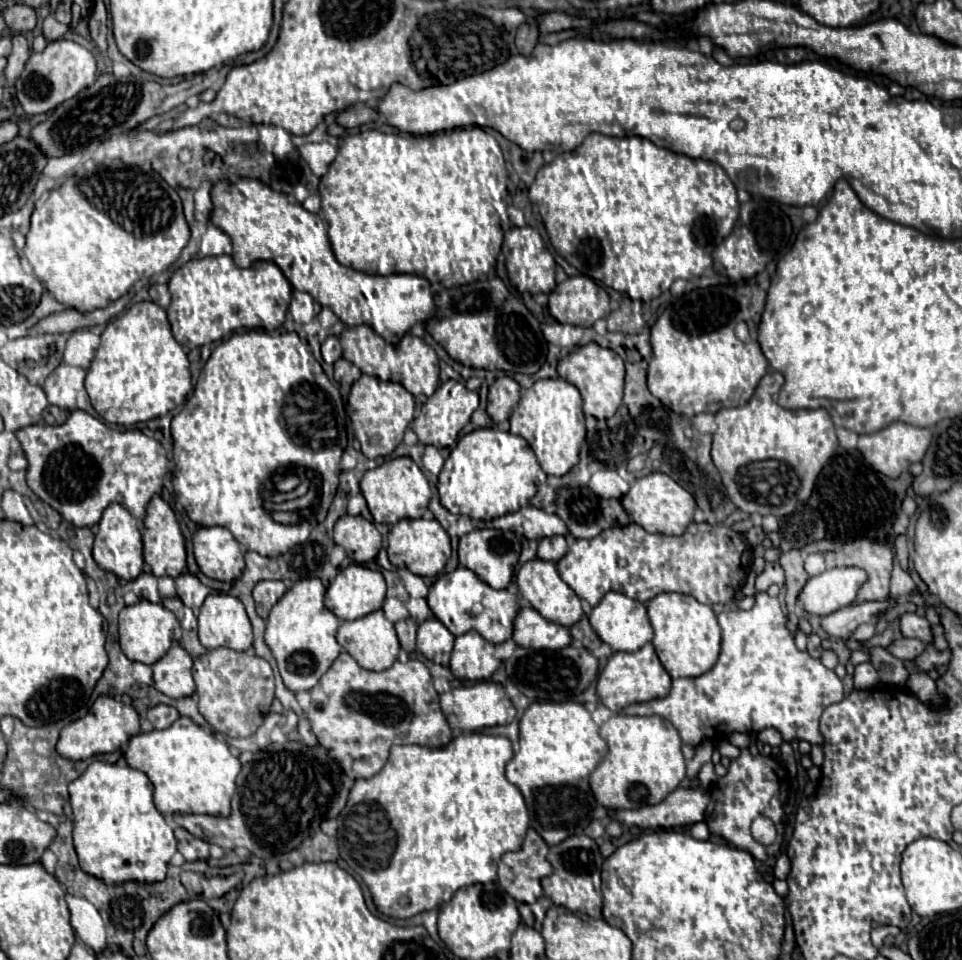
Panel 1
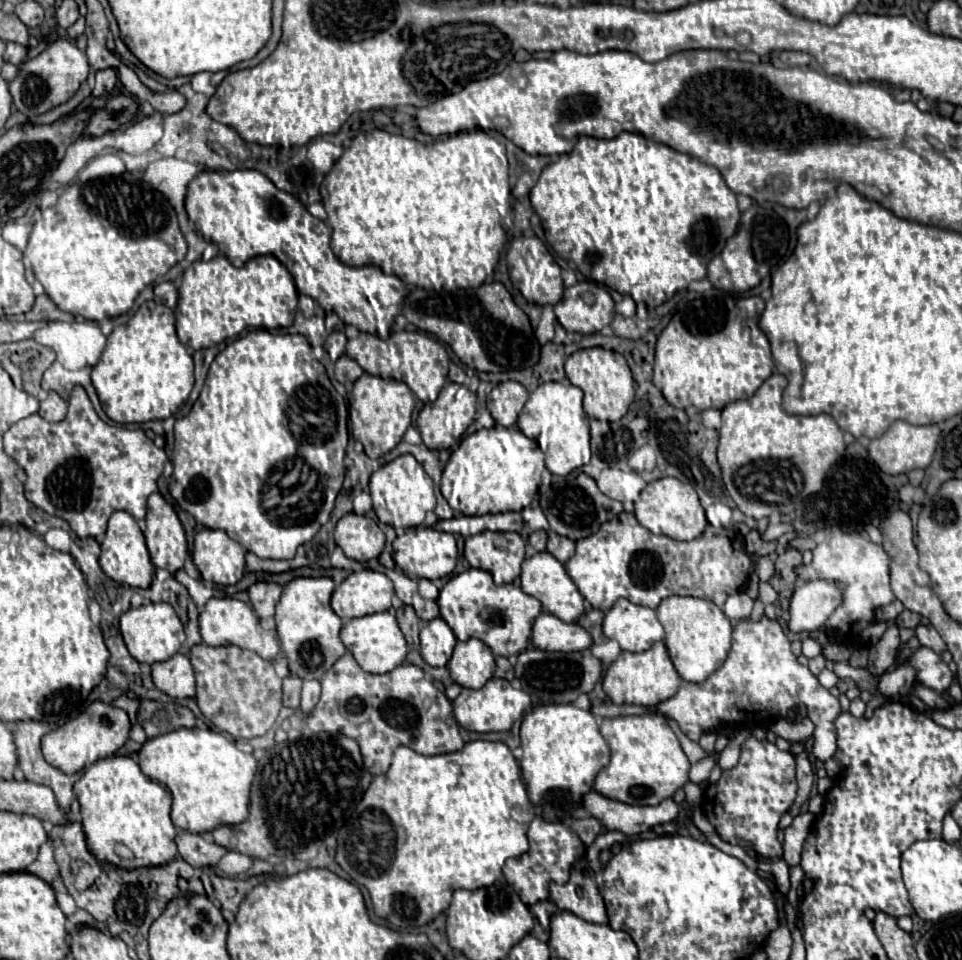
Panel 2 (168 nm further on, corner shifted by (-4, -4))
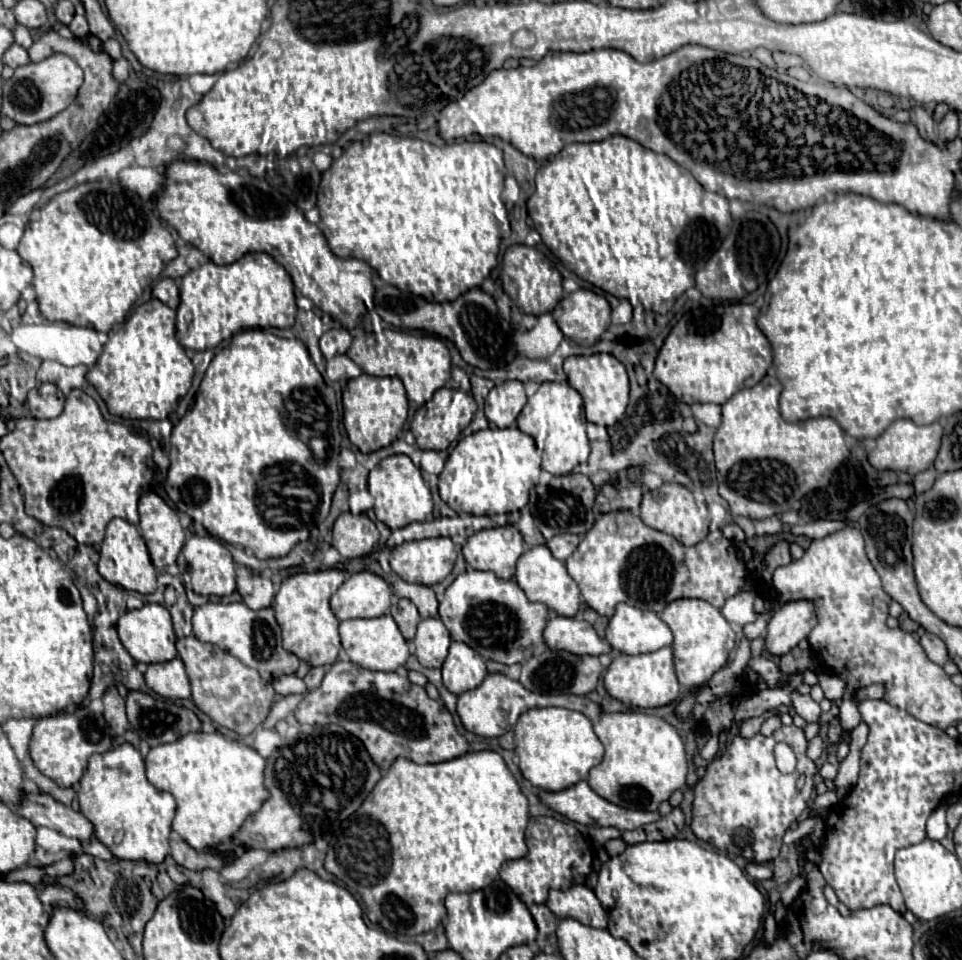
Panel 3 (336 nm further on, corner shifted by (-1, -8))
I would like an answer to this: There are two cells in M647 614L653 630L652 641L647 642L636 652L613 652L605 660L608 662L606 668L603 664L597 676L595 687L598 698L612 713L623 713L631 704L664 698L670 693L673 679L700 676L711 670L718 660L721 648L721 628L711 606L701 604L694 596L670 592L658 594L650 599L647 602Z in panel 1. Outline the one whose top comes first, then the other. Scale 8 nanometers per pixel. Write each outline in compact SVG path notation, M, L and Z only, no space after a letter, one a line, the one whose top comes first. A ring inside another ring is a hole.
M663 593L647 602L647 614L653 630L651 643L672 679L695 678L714 667L721 648L721 628L711 606L701 604L694 596Z
M647 642L636 652L613 652L605 662L608 664L606 668L604 664L600 668L595 687L598 698L612 713L623 713L631 704L650 702L650 700L664 698L670 693L673 679L660 663L651 642Z

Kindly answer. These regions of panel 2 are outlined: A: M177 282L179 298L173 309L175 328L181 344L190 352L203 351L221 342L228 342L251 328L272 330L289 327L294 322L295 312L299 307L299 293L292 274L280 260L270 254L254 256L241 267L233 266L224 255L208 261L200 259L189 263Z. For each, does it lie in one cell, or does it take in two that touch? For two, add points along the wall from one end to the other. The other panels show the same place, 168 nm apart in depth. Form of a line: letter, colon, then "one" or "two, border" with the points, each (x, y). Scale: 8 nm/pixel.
A: one

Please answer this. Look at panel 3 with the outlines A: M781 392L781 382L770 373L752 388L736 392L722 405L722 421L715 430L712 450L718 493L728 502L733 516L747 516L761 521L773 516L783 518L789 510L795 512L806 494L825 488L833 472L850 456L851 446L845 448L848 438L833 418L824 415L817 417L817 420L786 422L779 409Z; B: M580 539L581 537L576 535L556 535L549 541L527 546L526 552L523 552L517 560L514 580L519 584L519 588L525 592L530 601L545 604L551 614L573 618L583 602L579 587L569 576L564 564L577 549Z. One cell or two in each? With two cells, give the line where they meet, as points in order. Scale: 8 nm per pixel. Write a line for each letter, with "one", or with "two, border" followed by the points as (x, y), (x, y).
A: one
B: two, border (545, 542), (550, 552), (563, 562)

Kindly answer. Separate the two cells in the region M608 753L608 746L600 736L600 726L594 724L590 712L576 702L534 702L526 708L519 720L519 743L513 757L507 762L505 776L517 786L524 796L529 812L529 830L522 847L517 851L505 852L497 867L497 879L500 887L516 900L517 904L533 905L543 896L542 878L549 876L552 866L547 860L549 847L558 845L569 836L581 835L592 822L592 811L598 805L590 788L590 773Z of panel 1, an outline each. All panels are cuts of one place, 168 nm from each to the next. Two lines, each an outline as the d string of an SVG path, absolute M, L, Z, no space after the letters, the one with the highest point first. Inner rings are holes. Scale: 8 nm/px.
M534 702L526 708L519 720L519 743L513 757L507 762L505 776L524 796L532 827L548 844L558 845L569 836L581 835L592 822L592 811L598 805L590 788L590 773L608 753L608 746L600 736L600 726L594 724L590 712L576 702Z
M529 827L522 847L517 851L505 852L498 865L496 865L496 881L508 895L516 900L517 904L533 905L536 900L543 896L541 880L553 872L552 866L547 860L548 852L548 844L532 827Z

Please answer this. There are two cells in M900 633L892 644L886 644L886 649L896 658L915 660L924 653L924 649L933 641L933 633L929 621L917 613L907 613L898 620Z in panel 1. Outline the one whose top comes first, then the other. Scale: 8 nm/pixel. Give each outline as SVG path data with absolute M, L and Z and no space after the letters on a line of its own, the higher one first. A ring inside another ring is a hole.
M907 613L902 615L898 620L897 625L899 624L899 636L922 640L924 643L932 643L933 633L931 631L931 625L925 617L920 616L917 613Z
M897 637L892 644L886 644L886 649L896 658L903 660L915 660L924 653L924 649L929 646L929 643L924 643L922 640Z

